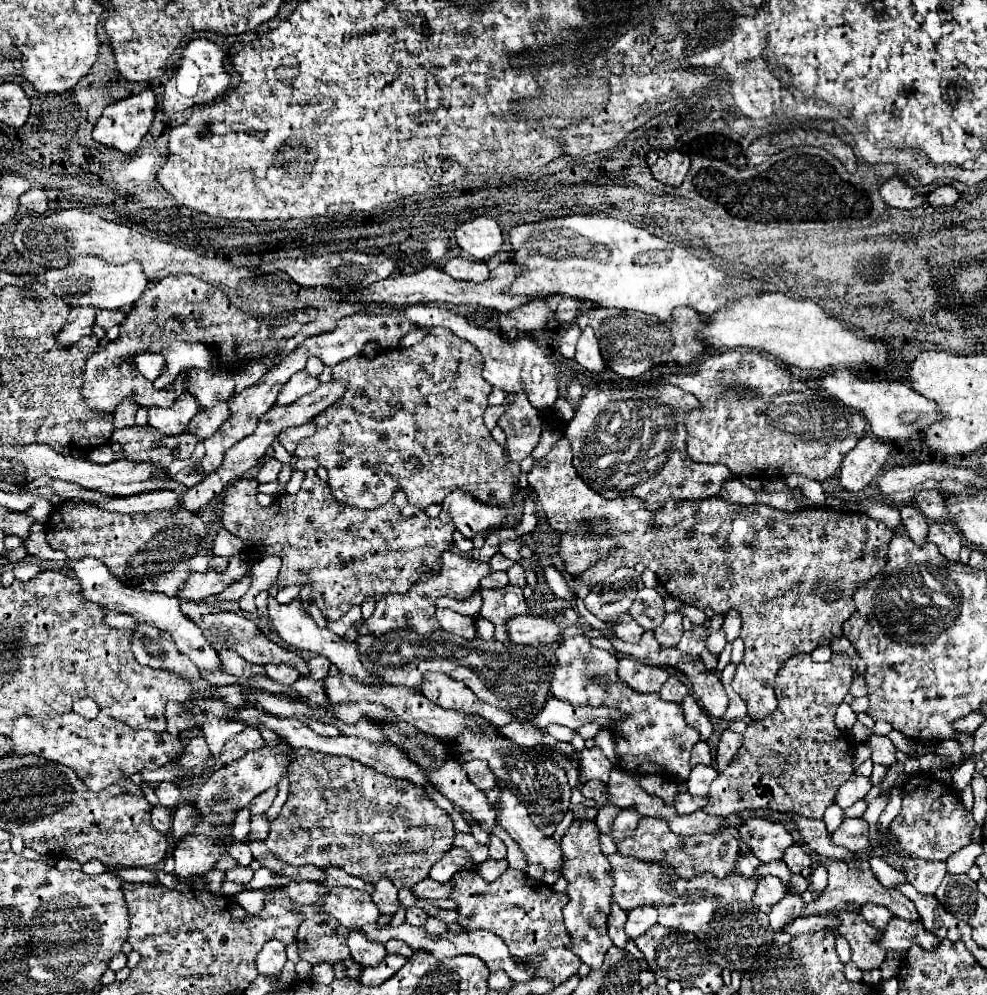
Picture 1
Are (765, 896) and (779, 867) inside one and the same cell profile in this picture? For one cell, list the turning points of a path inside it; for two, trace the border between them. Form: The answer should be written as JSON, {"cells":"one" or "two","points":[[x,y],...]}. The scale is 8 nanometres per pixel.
{"cells":"two","points":[[757,879],[766,877],[766,875],[773,875],[773,877],[778,877],[789,888]]}

